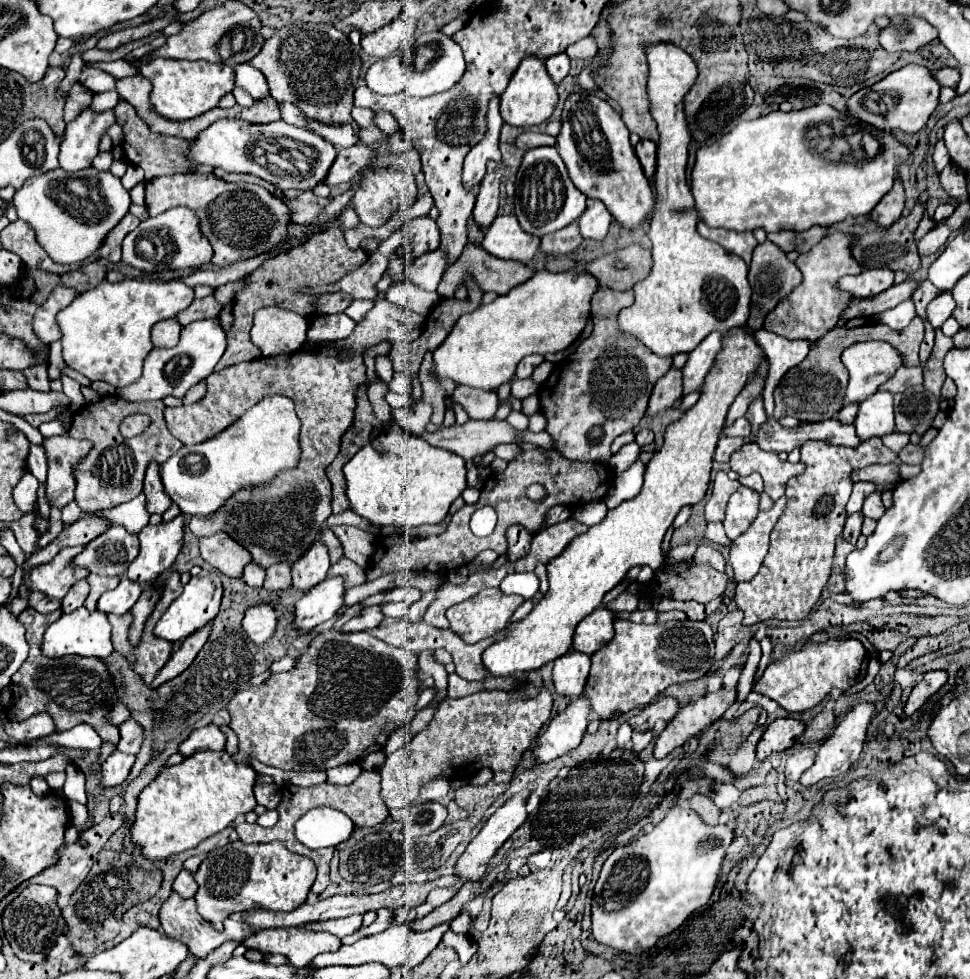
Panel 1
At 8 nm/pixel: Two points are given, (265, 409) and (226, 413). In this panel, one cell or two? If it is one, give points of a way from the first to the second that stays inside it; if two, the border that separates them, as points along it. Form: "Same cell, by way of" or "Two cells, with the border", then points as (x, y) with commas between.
Two cells, with the border (213, 438), (221, 431), (232, 426), (234, 422), (237, 422), (250, 408), (253, 408), (265, 397), (280, 395), (287, 396), (291, 400)

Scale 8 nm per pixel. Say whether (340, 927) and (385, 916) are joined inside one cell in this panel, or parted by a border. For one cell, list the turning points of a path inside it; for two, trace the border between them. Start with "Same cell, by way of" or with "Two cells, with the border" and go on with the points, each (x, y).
Two cells, with the border (341, 939), (344, 938), (344, 936), (349, 936), (352, 935), (354, 932), (359, 931), (359, 929), (362, 927)

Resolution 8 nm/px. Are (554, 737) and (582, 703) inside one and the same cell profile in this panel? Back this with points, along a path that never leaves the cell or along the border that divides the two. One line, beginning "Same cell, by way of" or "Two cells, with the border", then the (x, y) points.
Same cell, by way of (574, 724)

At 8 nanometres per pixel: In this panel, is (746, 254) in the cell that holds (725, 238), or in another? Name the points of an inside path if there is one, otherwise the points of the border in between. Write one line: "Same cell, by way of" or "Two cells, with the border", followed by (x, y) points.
Same cell, by way of (739, 241)

